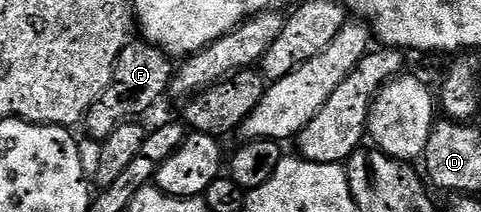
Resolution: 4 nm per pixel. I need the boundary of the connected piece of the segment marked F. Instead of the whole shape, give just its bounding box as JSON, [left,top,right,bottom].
[82,40,174,140]

